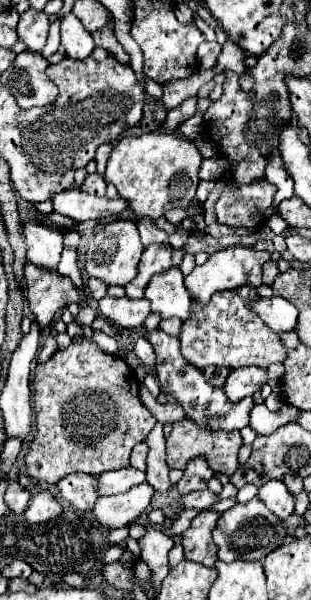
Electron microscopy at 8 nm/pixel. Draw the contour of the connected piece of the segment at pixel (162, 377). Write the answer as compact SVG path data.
M160 328L150 332L148 334L148 342L154 346L154 352L156 352L156 380L162 388L162 392L170 398L174 398L176 402L180 402L180 406L184 408L186 416L196 422L198 426L204 426L208 430L242 430L244 426L248 426L248 414L250 414L250 408L254 406L252 398L244 398L240 400L238 404L232 404L226 394L220 390L220 388L214 388L210 386L202 372L194 366L190 366L182 354L180 354L180 340L174 338L174 336L168 336L166 332L162 332Z

